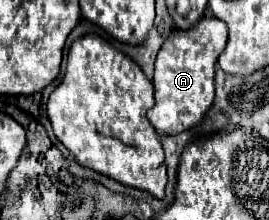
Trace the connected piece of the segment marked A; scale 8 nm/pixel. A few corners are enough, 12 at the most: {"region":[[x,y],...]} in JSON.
{"region":[[227,24],[173,30],[155,60],[157,132],[195,126],[213,102]]}

